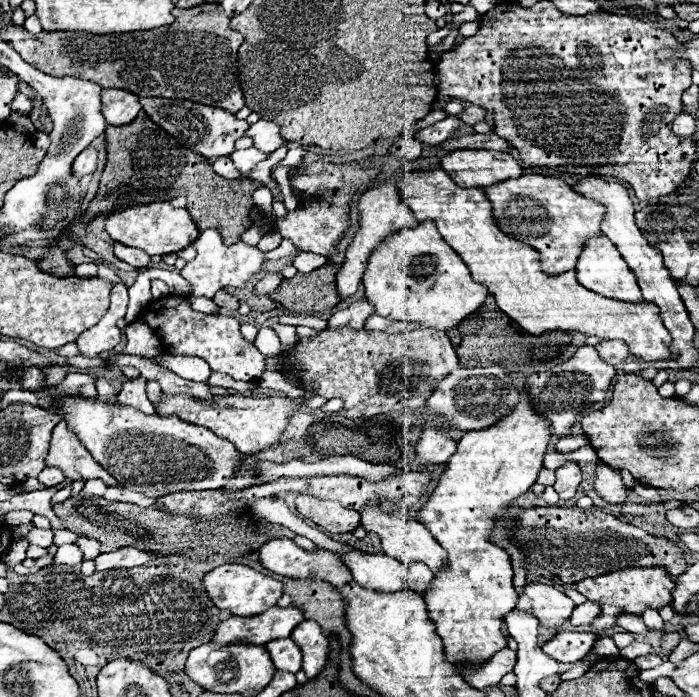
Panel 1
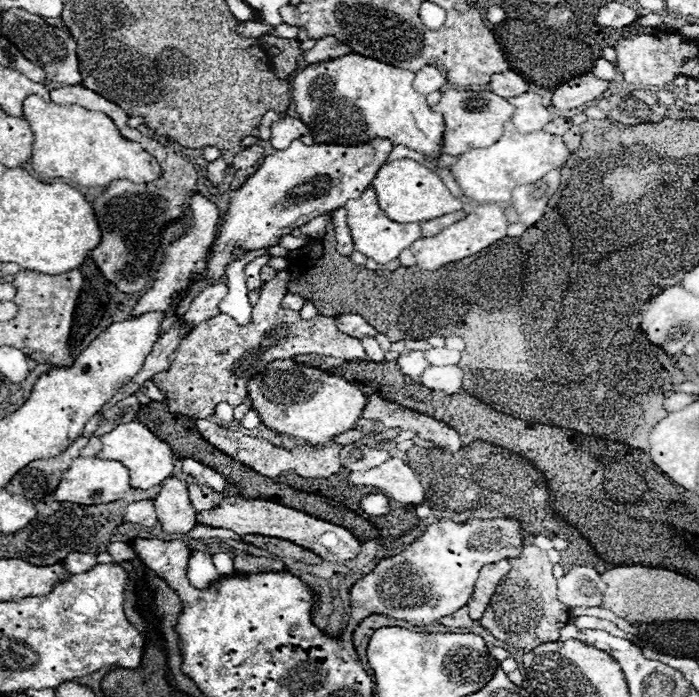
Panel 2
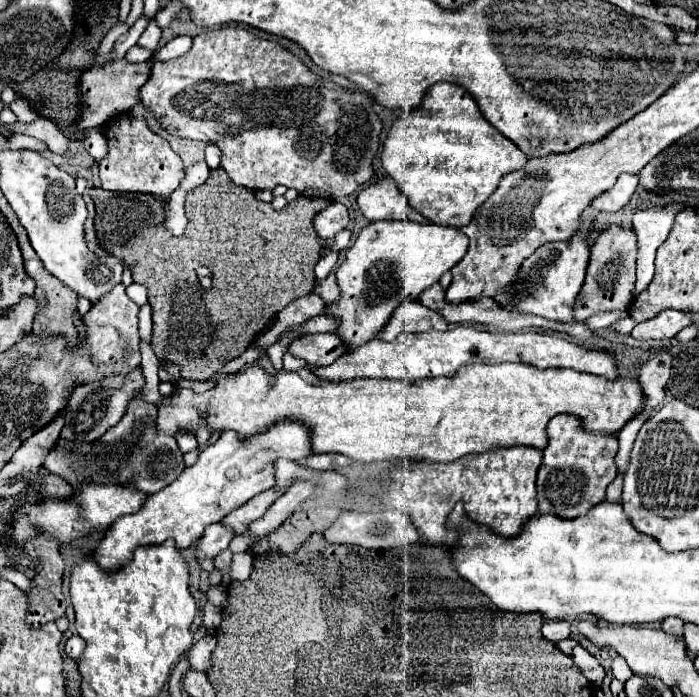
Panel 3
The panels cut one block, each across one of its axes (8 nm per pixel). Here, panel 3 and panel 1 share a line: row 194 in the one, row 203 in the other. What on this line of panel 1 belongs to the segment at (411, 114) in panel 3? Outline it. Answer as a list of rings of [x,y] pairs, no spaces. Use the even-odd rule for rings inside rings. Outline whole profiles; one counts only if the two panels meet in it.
[[[408,172],[400,182],[402,196],[418,222],[432,220],[438,226],[442,238],[456,250],[466,262],[472,278],[488,286],[496,298],[496,306],[506,312],[528,334],[542,334],[550,330],[582,332],[596,338],[624,340],[640,360],[672,360],[670,332],[664,328],[658,306],[650,302],[622,302],[604,298],[578,284],[576,272],[564,272],[560,276],[548,276],[540,272],[538,252],[510,236],[504,236],[492,220],[492,204],[480,188],[460,188],[452,178],[442,172]]]

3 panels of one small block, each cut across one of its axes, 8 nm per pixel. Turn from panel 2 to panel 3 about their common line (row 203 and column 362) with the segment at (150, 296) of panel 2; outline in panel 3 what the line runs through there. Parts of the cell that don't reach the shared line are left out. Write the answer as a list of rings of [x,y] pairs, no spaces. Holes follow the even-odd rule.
[[[384,178],[358,194],[358,206],[370,222],[378,220],[410,220],[410,222],[428,222],[420,212],[416,212],[406,194],[398,190],[392,178]]]

